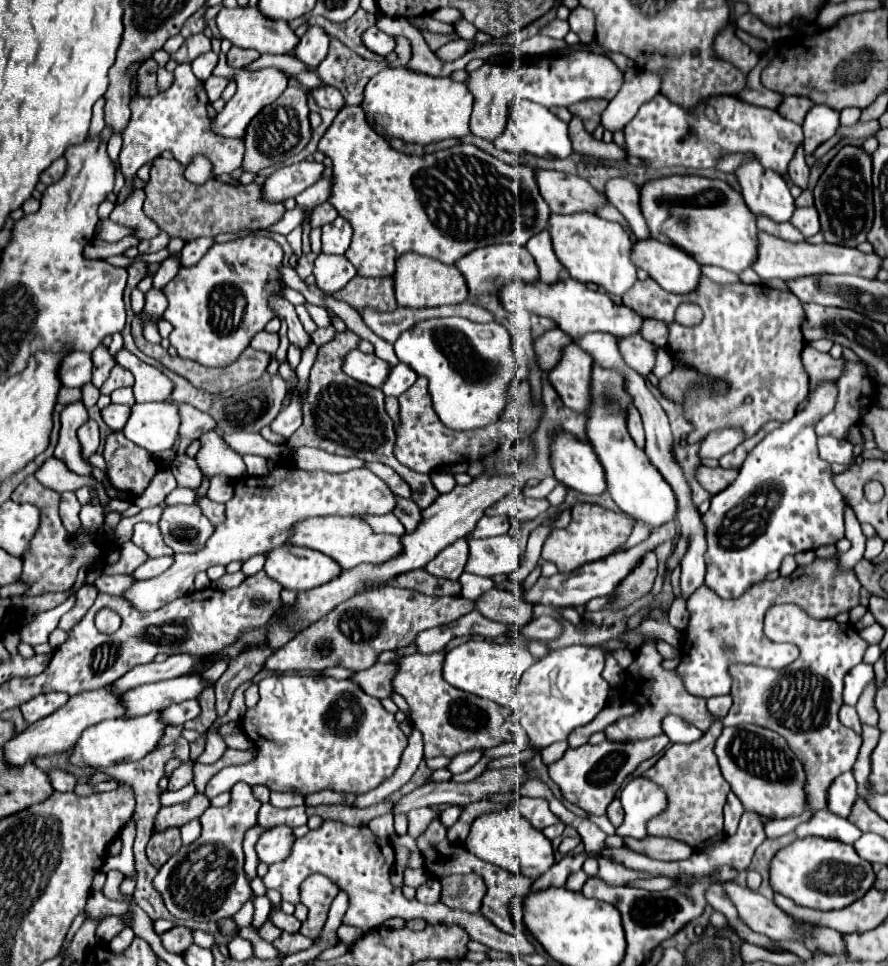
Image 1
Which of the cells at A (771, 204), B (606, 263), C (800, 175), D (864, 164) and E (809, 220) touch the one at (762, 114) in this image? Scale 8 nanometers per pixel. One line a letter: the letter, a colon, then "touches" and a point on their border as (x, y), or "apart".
A: touches (767, 168)
B: apart
C: touches (792, 157)
D: apart
E: apart

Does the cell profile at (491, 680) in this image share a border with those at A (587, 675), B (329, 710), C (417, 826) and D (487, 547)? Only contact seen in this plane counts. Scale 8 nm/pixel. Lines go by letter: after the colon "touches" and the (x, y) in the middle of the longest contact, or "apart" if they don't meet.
A: touches (525, 671)
B: apart
C: apart
D: apart

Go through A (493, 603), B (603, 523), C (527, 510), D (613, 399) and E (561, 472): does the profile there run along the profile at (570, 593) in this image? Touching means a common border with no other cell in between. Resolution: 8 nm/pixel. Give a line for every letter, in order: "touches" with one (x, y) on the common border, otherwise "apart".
A: touches (529, 603)
B: touches (585, 563)
C: apart
D: touches (664, 524)
E: apart

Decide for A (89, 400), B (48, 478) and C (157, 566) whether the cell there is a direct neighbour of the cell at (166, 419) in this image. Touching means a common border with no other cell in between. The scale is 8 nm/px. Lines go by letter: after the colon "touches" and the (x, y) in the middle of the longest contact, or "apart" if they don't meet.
A: apart
B: apart
C: apart

